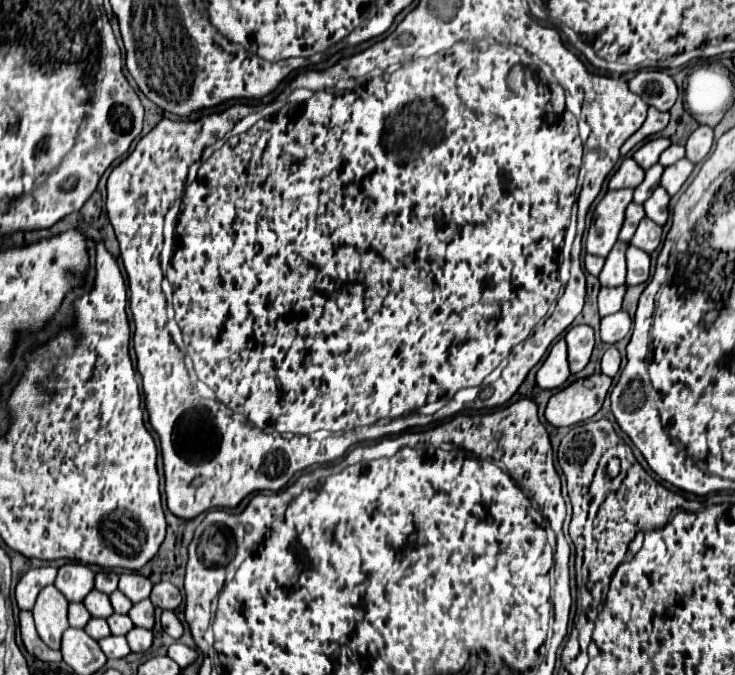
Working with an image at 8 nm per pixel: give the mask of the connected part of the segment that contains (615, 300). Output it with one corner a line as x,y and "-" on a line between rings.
602,287
600,293
598,293
598,313
600,313
600,317
616,313
622,305
622,297
624,297
624,287
614,287
614,289

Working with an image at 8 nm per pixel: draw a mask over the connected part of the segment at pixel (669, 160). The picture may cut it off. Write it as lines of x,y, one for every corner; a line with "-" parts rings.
670,145
662,155
660,155
660,165
668,167
668,165
674,165
676,161
680,161
684,157
684,147
682,145

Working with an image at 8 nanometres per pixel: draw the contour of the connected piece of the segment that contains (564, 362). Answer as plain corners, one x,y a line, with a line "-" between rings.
558,339
550,349
546,361
536,373
536,383
540,389
558,389
570,377
568,359
566,359
566,341

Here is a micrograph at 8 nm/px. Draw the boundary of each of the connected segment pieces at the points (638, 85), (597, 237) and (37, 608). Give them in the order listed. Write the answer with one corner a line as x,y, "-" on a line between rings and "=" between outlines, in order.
644,69
638,71
630,81
628,89
644,99
644,103
656,107
658,111
670,111
678,97
678,87
672,77
664,71
=
632,189
608,191
594,209
594,219
586,237
586,251
606,257
618,239
624,223
624,209
632,201
=
48,585
40,591
36,605
32,609
40,639
52,649
60,649
60,637
68,629
66,609
68,601
54,585

